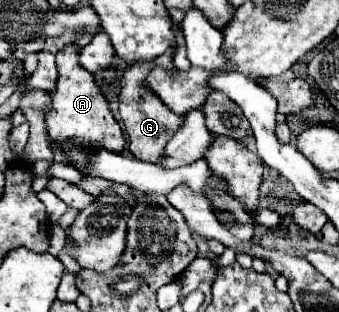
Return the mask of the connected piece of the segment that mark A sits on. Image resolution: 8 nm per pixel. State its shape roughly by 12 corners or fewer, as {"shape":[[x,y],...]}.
{"shape":[[57,52],[59,80],[47,132],[81,148],[121,152],[109,100],[77,60]]}

